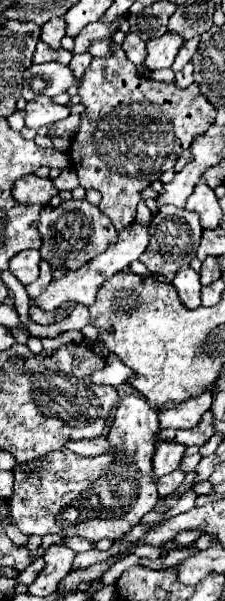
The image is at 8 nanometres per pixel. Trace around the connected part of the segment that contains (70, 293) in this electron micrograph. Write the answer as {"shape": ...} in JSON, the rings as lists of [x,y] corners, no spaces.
{"shape":[[[135,224],[135,230],[133,230],[131,234],[129,234],[129,232],[121,232],[121,234],[117,236],[117,244],[111,244],[101,256],[95,256],[93,260],[89,260],[89,264],[81,266],[77,272],[61,272],[61,270],[57,270],[53,282],[43,290],[41,296],[33,298],[33,302],[35,302],[41,310],[55,310],[55,308],[59,308],[63,302],[79,302],[79,304],[91,306],[93,300],[95,300],[97,288],[103,284],[103,280],[109,280],[113,274],[125,270],[131,262],[135,262],[135,260],[145,252],[147,244],[149,244],[147,228],[143,228],[141,224]]]}

